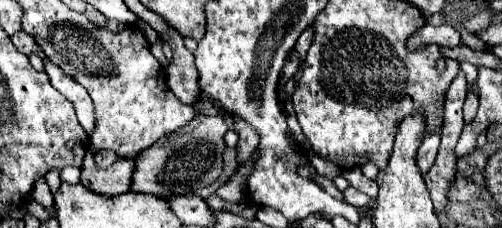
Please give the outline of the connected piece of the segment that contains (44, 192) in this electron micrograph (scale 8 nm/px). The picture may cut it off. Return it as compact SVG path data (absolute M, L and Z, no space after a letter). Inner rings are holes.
M39 178L39 180L35 182L33 192L31 192L31 198L33 198L37 204L41 204L43 208L51 208L51 206L53 206L53 194L51 194L45 178Z

